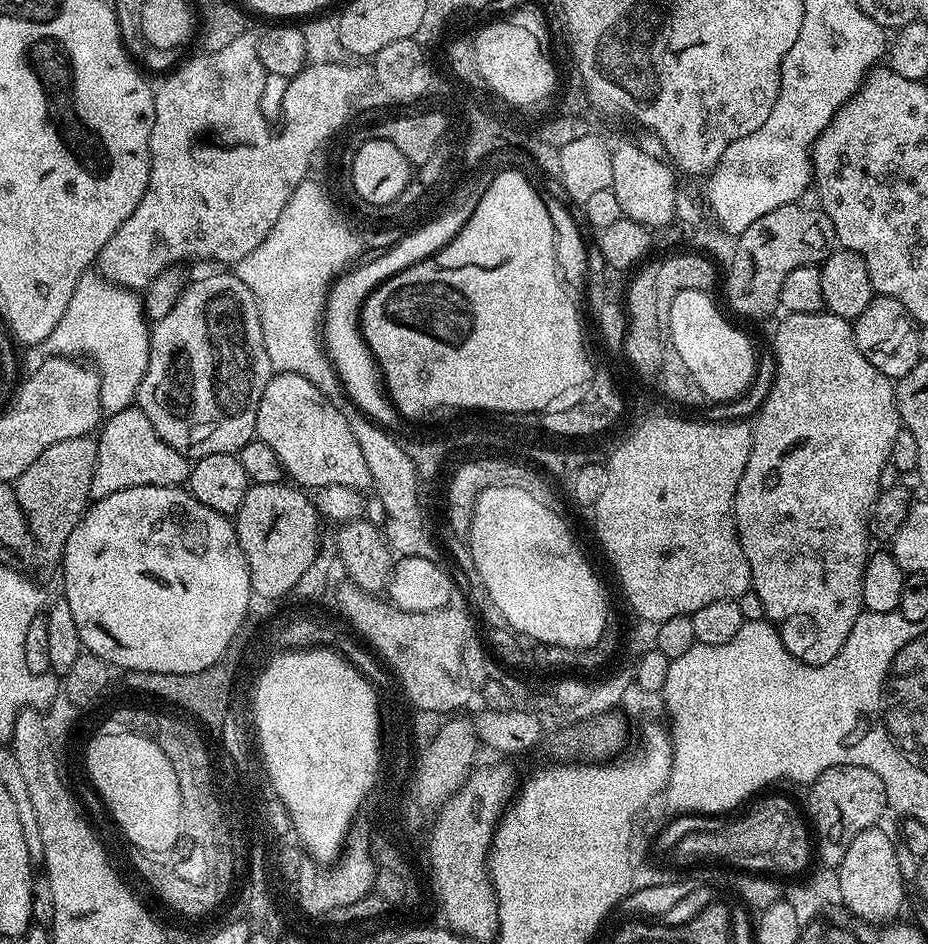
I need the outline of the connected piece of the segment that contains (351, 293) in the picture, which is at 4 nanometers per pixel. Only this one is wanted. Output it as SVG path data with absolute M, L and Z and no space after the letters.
M416 236L416 240L410 241L410 244L410 247L402 247L401 250L397 250L390 256L381 251L371 257L373 260L369 264L361 263L356 266L361 266L361 268L353 267L351 270L345 271L333 284L332 291L328 293L328 303L324 306L322 335L326 351L332 357L332 365L336 367L336 373L340 375L340 381L344 383L344 390L348 393L348 397L361 408L369 420L381 426L392 426L392 423L398 420L398 413L392 407L392 401L388 399L388 393L380 374L380 366L372 357L370 346L362 334L362 320L365 317L360 312L360 308L366 304L364 292L376 280L380 280L382 276L388 276L388 274L392 276L396 272L396 268L400 274L406 268L408 270L418 268L438 254L439 248L428 248L428 244L424 244L424 240L420 240L420 236Z

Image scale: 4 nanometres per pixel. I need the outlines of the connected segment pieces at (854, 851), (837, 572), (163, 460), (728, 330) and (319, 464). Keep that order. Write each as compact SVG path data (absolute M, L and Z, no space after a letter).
M880 826L862 830L862 834L858 834L854 842L850 842L850 850L846 850L846 858L842 858L838 875L840 875L838 895L843 900L843 906L856 920L884 926L899 917L896 915L904 904L906 872L904 876L903 870L900 869L900 860L896 857L896 848Z
M827 310L814 314L788 314L776 328L776 337L772 340L772 348L776 351L776 377L772 380L772 389L764 400L756 420L752 424L752 445L750 458L746 458L746 470L742 470L742 478L736 487L736 500L732 504L732 515L736 518L736 534L740 537L740 545L746 554L746 562L752 575L751 591L762 598L764 615L771 623L778 626L778 631L786 650L801 664L825 664L842 650L850 630L854 630L854 622L864 608L862 598L862 574L866 570L866 562L870 555L870 537L868 519L872 513L872 504L881 487L878 478L882 475L882 466L890 463L894 438L902 430L900 415L896 409L896 390L893 381L889 380L858 350L854 342L852 324L835 316Z
M139 406L111 413L99 425L95 442L96 465L94 478L90 482L90 497L93 501L110 498L110 494L118 494L118 490L130 490L138 486L178 488L188 483L188 457L158 438L158 430L150 426L150 418L146 418Z
M682 290L670 306L668 335L674 350L686 362L694 382L709 401L732 400L752 384L756 372L756 352L744 332L739 332L720 313L718 305L707 292Z
M298 374L273 375L258 406L256 436L278 454L287 479L301 489L348 486L364 490L372 483L370 466L366 466L366 458L362 458L358 441L338 406L334 406L318 386Z

